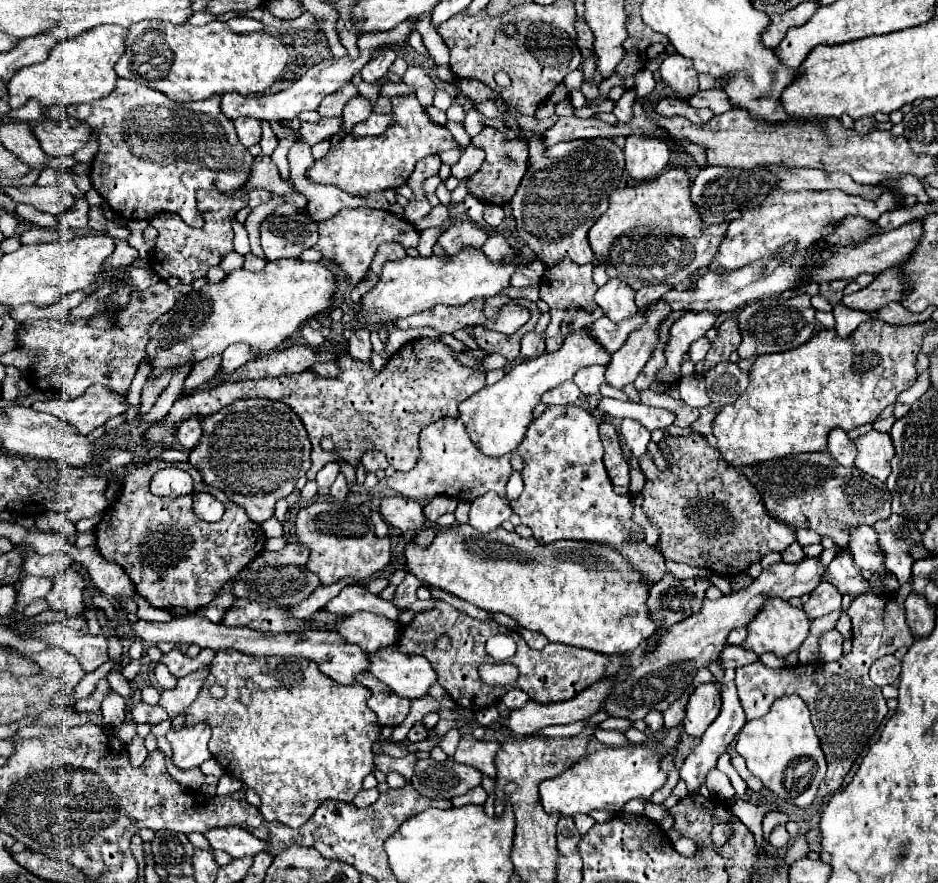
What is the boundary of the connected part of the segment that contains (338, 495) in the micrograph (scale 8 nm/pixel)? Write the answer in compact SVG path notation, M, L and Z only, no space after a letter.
M340 473L340 475L336 477L336 481L332 483L332 487L330 487L330 495L332 495L336 501L346 499L346 495L348 495L348 483L346 483L344 473Z

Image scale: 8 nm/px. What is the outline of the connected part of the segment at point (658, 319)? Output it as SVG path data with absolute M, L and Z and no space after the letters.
M662 299L650 303L644 309L644 325L632 331L620 351L612 353L612 361L608 363L606 371L606 381L612 387L622 389L624 385L634 383L652 351L656 349L656 341L660 339L660 325L668 319L670 311L670 305Z

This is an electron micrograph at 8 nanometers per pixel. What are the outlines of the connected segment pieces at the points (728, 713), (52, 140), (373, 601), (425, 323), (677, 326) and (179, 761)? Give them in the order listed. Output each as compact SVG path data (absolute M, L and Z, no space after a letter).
M726 669L724 671L724 687L722 687L722 709L720 715L716 717L716 721L706 729L706 733L702 735L702 741L692 749L692 753L684 759L682 767L680 767L680 779L686 781L688 789L692 793L698 793L698 787L706 781L706 773L716 767L718 755L726 751L726 747L734 741L734 737L738 735L738 731L744 727L746 717L744 717L744 709L740 707L738 695L736 695L736 687L734 687L734 669Z
M42 121L32 127L34 137L40 141L40 147L50 157L74 155L80 147L86 145L90 129L86 125L70 127L66 121Z
M362 583L344 587L324 609L334 615L354 615L360 611L370 611L376 615L384 615L392 621L398 621L400 615L398 607L392 601L386 601L380 595L370 593Z
M472 299L462 306L439 304L432 309L428 309L428 311L416 313L412 317L404 317L404 319L400 319L400 323L394 323L394 325L400 327L400 329L432 327L440 333L454 333L458 329L480 325L482 319L484 319L482 305L484 305L484 299Z
M684 313L676 319L670 327L670 339L666 343L664 355L666 365L657 373L657 381L661 383L677 383L680 375L680 365L688 353L688 347L706 335L710 327L714 327L716 315L714 313Z
M198 723L192 729L170 731L168 741L172 745L172 761L178 769L192 769L212 757L208 751L210 729L206 723Z

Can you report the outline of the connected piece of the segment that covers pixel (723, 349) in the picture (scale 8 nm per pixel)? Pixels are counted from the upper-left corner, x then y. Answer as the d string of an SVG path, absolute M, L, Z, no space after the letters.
M726 319L726 321L722 321L720 327L718 327L718 337L716 337L716 341L712 343L706 359L700 363L702 369L708 371L708 369L712 369L714 365L718 365L720 361L728 361L730 353L738 349L740 341L742 341L742 335L740 335L740 329L738 329L736 319Z

